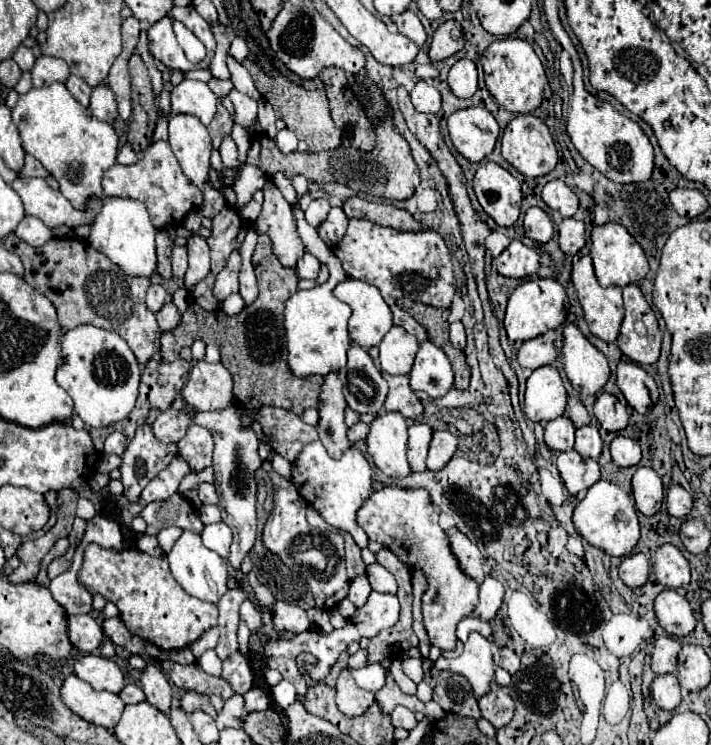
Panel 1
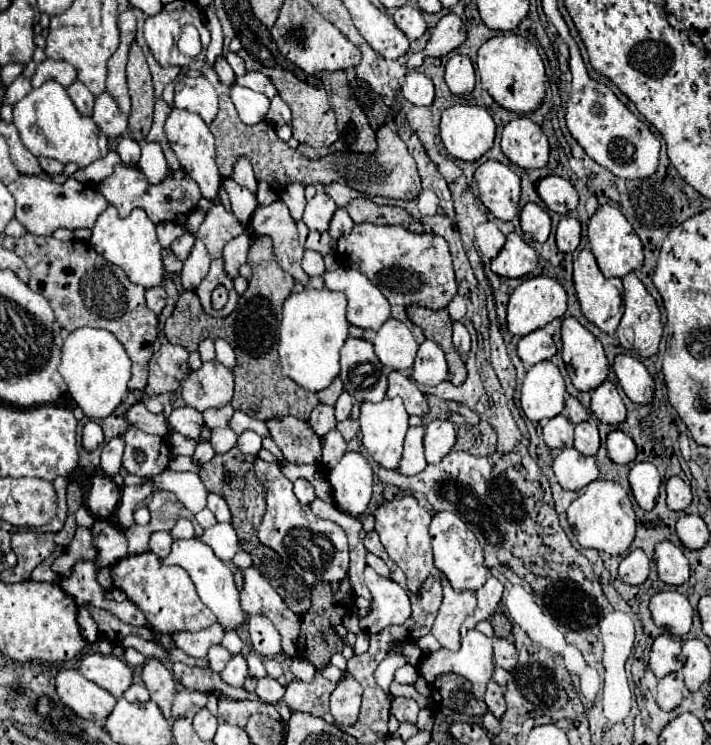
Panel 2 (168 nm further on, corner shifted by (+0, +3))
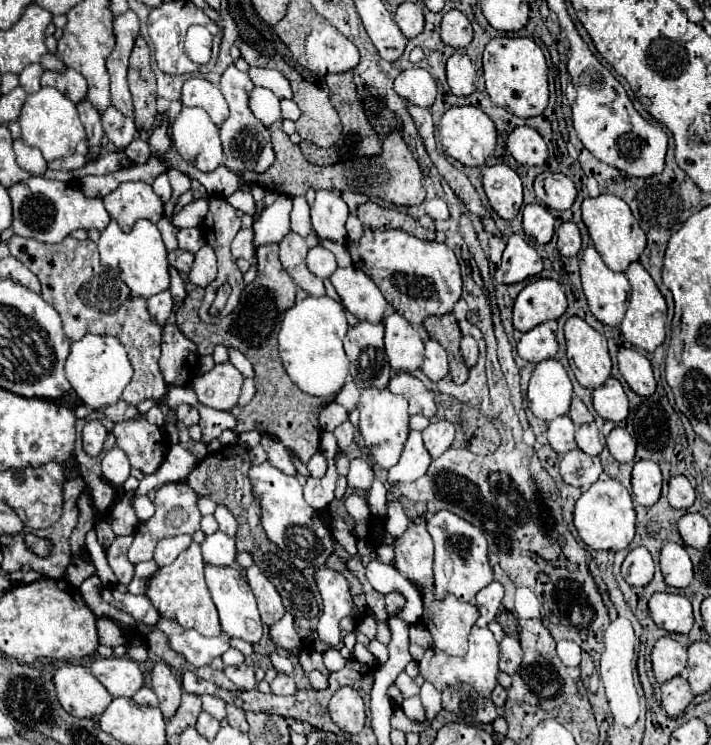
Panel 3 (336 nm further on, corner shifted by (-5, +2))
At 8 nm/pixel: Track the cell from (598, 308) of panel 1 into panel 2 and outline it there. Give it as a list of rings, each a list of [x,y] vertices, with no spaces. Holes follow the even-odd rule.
[[[583,249],[577,257],[577,261],[573,263],[573,281],[575,281],[575,289],[577,289],[577,297],[579,297],[583,315],[593,325],[597,325],[603,333],[613,335],[619,321],[621,321],[621,315],[623,315],[623,285],[621,285],[621,279],[617,279],[617,277],[607,279],[599,271],[593,253],[589,249]]]

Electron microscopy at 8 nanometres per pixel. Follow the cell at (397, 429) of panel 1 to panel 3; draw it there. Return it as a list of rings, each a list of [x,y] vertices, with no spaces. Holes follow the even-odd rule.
[[[366,388],[360,394],[358,410],[360,410],[360,426],[358,428],[360,428],[360,434],[364,438],[368,452],[372,454],[374,462],[380,468],[390,470],[398,462],[404,442],[408,438],[408,402],[406,402],[406,398],[392,394],[388,388],[382,388],[382,390]]]

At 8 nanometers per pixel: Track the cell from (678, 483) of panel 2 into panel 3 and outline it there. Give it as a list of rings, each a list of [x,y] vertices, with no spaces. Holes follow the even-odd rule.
[[[672,476],[668,482],[668,502],[672,508],[688,508],[694,502],[694,486],[686,476]]]

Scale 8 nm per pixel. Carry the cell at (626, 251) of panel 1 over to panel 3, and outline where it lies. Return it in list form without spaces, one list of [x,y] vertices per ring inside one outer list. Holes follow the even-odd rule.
[[[600,194],[596,198],[584,198],[582,220],[588,228],[588,234],[592,238],[594,248],[598,250],[598,254],[602,256],[606,266],[610,266],[610,270],[614,270],[614,272],[624,272],[628,268],[628,264],[638,260],[642,250],[646,248],[644,230],[640,228],[638,220],[634,218],[630,206],[618,196]]]

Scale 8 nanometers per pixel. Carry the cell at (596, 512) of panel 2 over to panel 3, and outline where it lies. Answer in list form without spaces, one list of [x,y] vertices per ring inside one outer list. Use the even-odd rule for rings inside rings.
[[[612,478],[596,480],[586,492],[582,492],[582,496],[576,502],[574,526],[580,538],[594,550],[624,550],[632,542],[636,528],[636,512],[628,490]]]

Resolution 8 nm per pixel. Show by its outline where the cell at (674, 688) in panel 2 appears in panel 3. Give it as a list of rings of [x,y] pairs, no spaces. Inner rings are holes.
[[[676,676],[662,684],[662,708],[670,716],[680,716],[692,698],[694,694],[690,692],[690,684],[684,676]]]

